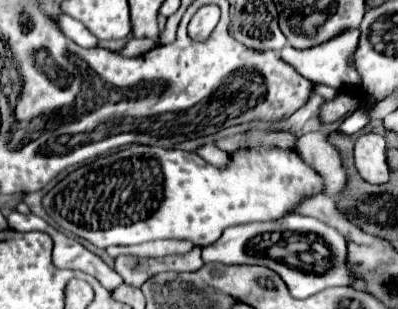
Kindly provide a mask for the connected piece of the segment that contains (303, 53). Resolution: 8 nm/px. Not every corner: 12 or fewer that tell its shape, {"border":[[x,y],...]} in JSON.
{"border":[[358,28],[280,56],[304,78],[334,88],[360,82]]}

